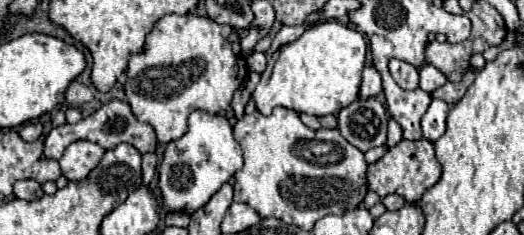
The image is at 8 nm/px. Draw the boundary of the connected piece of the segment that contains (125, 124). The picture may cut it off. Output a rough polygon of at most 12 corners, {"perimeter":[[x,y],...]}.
{"perimeter":[[128,102],[104,104],[78,124],[52,128],[44,158],[58,160],[78,140],[104,150],[126,142],[154,152],[154,128]]}

